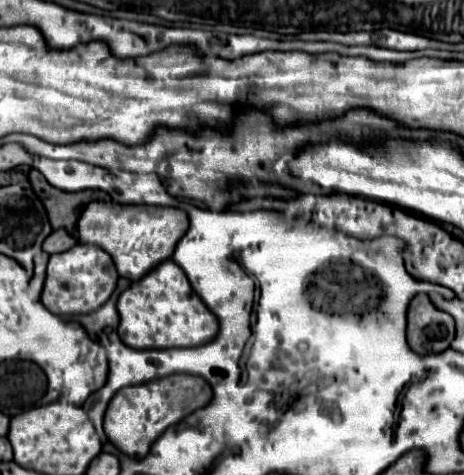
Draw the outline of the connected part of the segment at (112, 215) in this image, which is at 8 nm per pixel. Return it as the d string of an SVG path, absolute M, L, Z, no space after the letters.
M92 202L78 220L78 242L96 244L106 250L122 278L140 280L154 266L168 260L178 240L188 230L188 216L178 208L162 206L122 206L112 202Z

